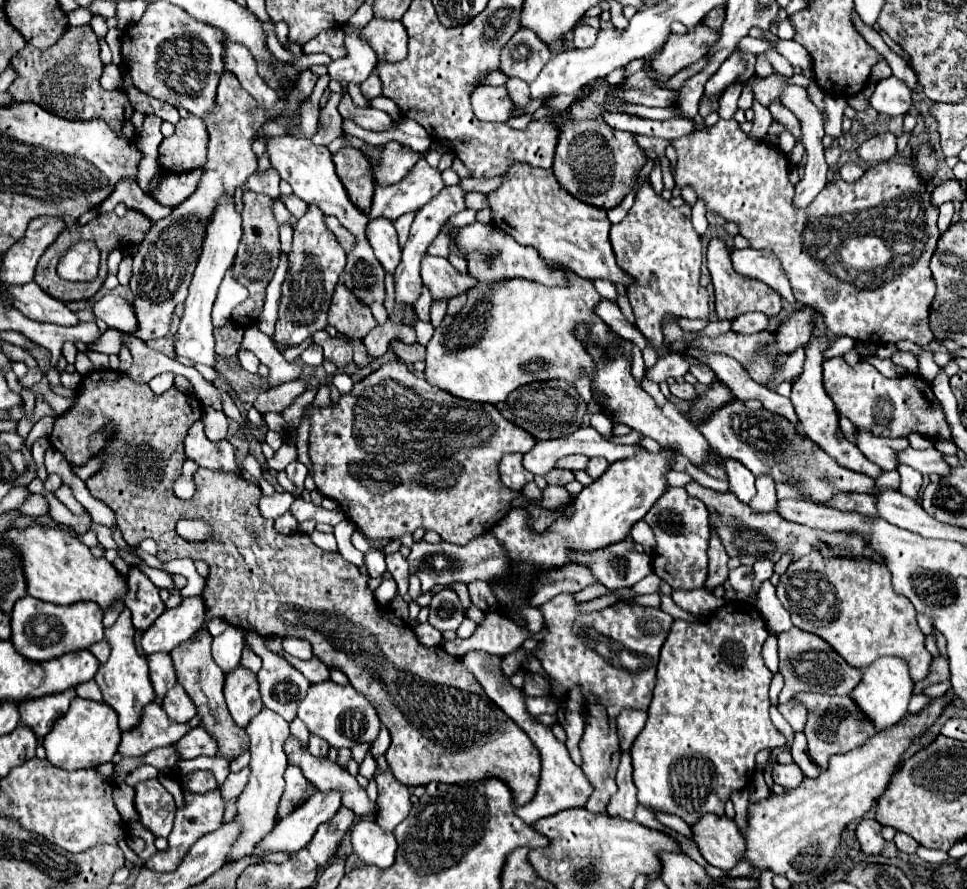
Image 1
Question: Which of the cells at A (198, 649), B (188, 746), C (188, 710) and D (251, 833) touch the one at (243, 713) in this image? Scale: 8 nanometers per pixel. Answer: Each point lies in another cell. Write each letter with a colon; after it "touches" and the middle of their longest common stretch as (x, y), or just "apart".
A: touches (227, 705)
B: apart
C: apart
D: touches (253, 717)

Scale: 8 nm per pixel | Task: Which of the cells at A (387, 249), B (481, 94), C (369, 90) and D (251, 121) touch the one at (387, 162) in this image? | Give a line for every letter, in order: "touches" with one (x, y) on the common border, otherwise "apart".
A: apart
B: apart
C: apart
D: apart

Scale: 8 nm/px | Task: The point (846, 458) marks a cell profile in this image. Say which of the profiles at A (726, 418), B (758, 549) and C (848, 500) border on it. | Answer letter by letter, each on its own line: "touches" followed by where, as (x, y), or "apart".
A: touches (835, 458)
B: apart
C: apart

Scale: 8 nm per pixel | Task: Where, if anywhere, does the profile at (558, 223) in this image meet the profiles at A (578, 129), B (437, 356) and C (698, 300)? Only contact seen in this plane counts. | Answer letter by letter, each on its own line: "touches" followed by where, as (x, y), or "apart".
A: touches (574, 196)
B: touches (575, 273)
C: touches (615, 257)

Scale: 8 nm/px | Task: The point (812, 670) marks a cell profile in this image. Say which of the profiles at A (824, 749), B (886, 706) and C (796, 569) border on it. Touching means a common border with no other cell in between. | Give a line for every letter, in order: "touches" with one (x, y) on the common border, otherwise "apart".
A: touches (821, 693)
B: touches (857, 683)
C: touches (829, 646)

